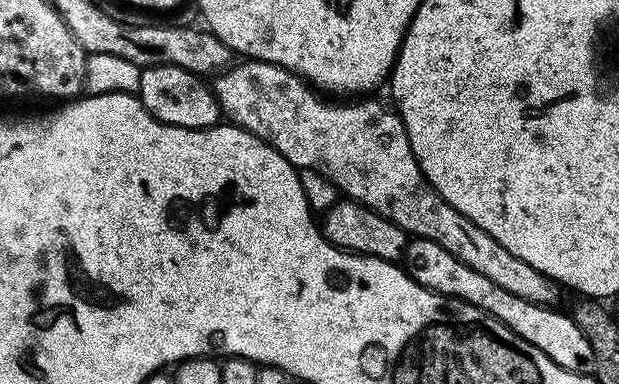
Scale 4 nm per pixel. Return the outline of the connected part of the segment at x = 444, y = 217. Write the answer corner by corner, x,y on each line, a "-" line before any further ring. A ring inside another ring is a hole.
243,59
232,64
230,69
224,69
213,81
213,92
219,100
219,108
225,114
228,122
234,123
241,129
248,129
265,143
269,143
278,153
285,155
289,163
296,169
312,169
335,184
336,190
344,198
359,201
365,207
377,211
385,219
397,223
412,238
420,237
437,243
437,247
445,247
449,255
461,259
465,267
473,267
480,275
485,275
497,287
517,295
517,299
525,299
525,303
534,305
558,306
559,282
546,277
537,267
529,267
525,259
517,259
513,251
505,251
493,235
481,231
477,223
465,219
427,182
421,167
413,155
413,147
409,143
409,135
405,131
405,123
398,112
386,109
375,99
359,99
356,105
338,105
338,100
328,99
320,95
303,78
282,69
280,65
270,65
267,61

